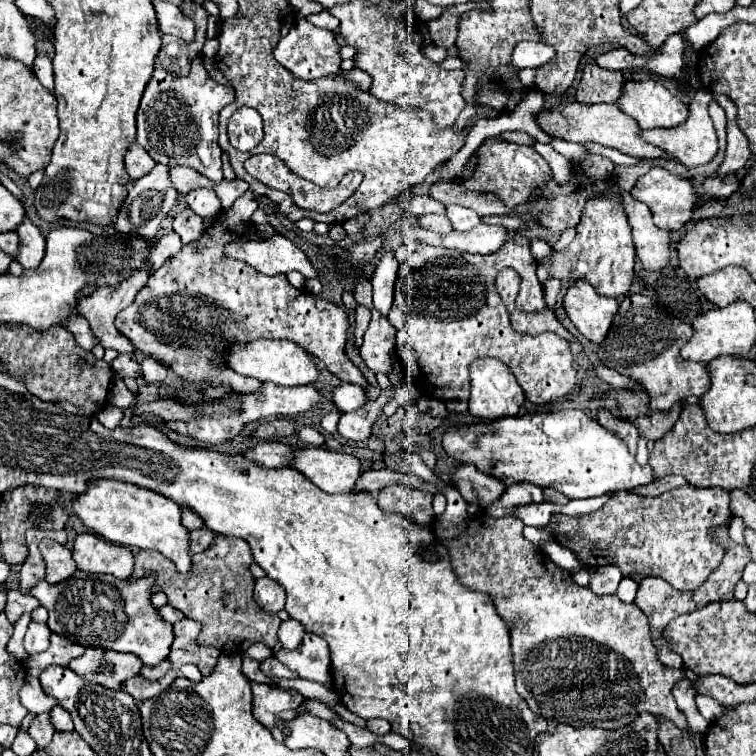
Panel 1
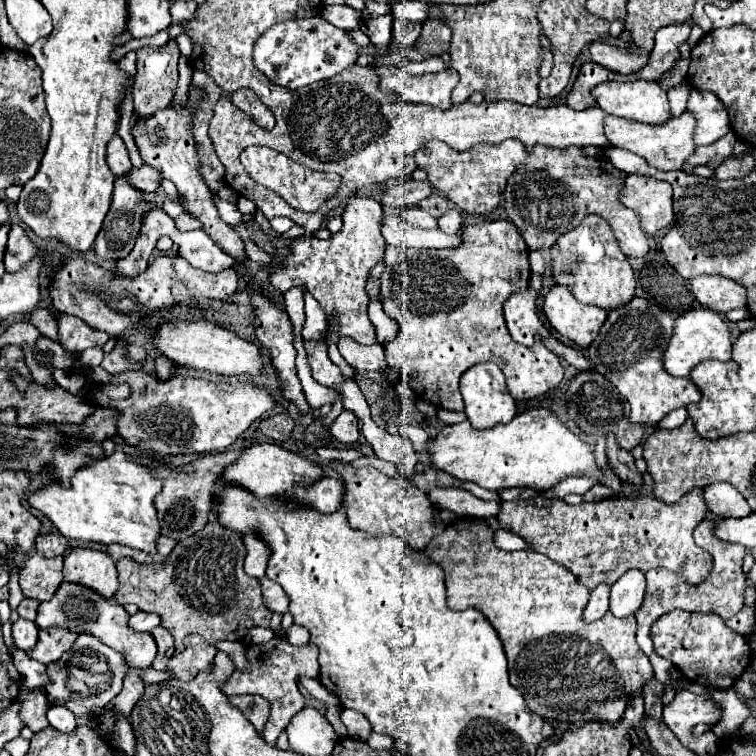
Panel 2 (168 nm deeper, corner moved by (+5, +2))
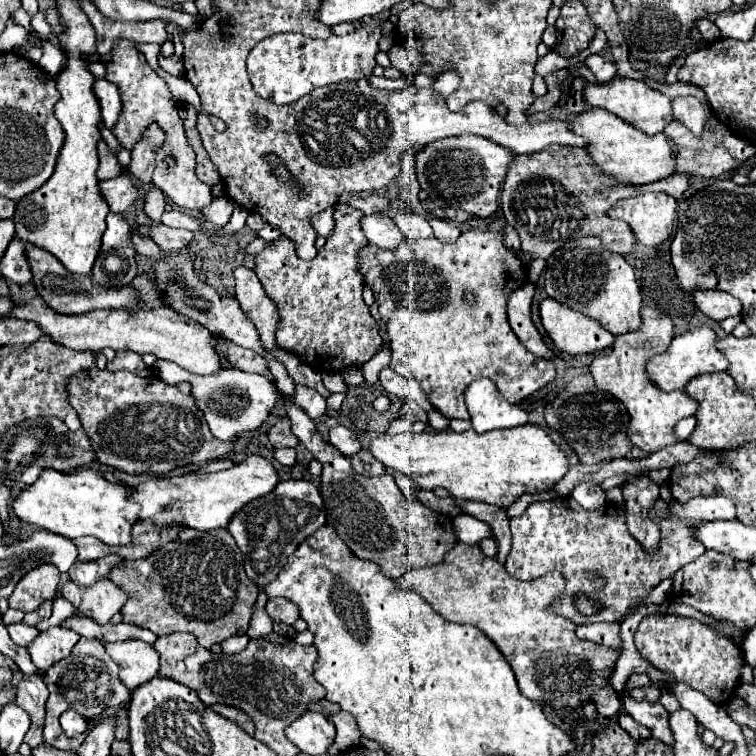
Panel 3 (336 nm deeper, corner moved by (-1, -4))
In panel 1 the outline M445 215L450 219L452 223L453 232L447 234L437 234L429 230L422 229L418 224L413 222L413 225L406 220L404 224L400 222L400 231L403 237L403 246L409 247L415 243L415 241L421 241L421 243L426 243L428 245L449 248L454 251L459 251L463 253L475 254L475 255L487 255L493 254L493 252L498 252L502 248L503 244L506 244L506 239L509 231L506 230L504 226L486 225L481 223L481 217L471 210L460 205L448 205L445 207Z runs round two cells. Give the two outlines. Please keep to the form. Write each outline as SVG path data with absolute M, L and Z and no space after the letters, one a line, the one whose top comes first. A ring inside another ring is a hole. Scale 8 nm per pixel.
M448 205L445 208L445 215L450 219L453 231L465 232L481 223L481 217L471 208L460 205Z
M408 220L404 224L400 222L400 231L405 247L409 247L408 244L412 246L415 241L419 240L428 245L475 255L498 252L503 244L506 244L509 233L504 226L484 223L475 225L475 228L467 229L465 232L453 231L447 234L437 234L422 229L414 222L413 225Z

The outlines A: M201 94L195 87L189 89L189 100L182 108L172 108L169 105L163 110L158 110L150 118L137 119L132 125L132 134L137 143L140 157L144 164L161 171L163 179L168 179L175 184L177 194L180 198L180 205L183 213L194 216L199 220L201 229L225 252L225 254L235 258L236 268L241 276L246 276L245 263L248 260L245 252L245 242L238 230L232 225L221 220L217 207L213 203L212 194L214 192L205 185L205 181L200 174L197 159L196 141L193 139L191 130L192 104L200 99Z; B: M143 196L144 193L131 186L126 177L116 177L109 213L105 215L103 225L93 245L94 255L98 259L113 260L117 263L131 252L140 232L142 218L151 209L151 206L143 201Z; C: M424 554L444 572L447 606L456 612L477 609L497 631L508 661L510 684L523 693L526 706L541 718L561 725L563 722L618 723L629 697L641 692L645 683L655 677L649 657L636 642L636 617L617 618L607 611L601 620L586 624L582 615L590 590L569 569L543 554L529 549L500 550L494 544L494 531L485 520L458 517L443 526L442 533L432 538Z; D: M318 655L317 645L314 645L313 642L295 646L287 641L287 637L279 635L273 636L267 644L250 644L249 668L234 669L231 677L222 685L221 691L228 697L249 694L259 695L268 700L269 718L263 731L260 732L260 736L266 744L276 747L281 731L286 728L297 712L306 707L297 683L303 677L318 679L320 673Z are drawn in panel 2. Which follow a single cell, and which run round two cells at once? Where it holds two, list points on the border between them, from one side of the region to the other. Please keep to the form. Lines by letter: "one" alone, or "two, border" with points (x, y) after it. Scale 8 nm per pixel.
A: one
B: one
C: one
D: one

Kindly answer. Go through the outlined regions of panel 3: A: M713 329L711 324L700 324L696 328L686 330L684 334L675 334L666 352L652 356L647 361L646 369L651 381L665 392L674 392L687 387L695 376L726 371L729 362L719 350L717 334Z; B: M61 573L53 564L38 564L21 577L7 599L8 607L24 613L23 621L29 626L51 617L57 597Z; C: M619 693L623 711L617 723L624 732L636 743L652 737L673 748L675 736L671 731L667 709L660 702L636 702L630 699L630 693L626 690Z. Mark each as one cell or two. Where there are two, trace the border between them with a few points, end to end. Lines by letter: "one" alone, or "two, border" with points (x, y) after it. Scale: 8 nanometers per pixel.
A: one
B: two, border (53, 601), (47, 599), (36, 608), (24, 613)
C: two, border (623, 710), (642, 723), (652, 736)

